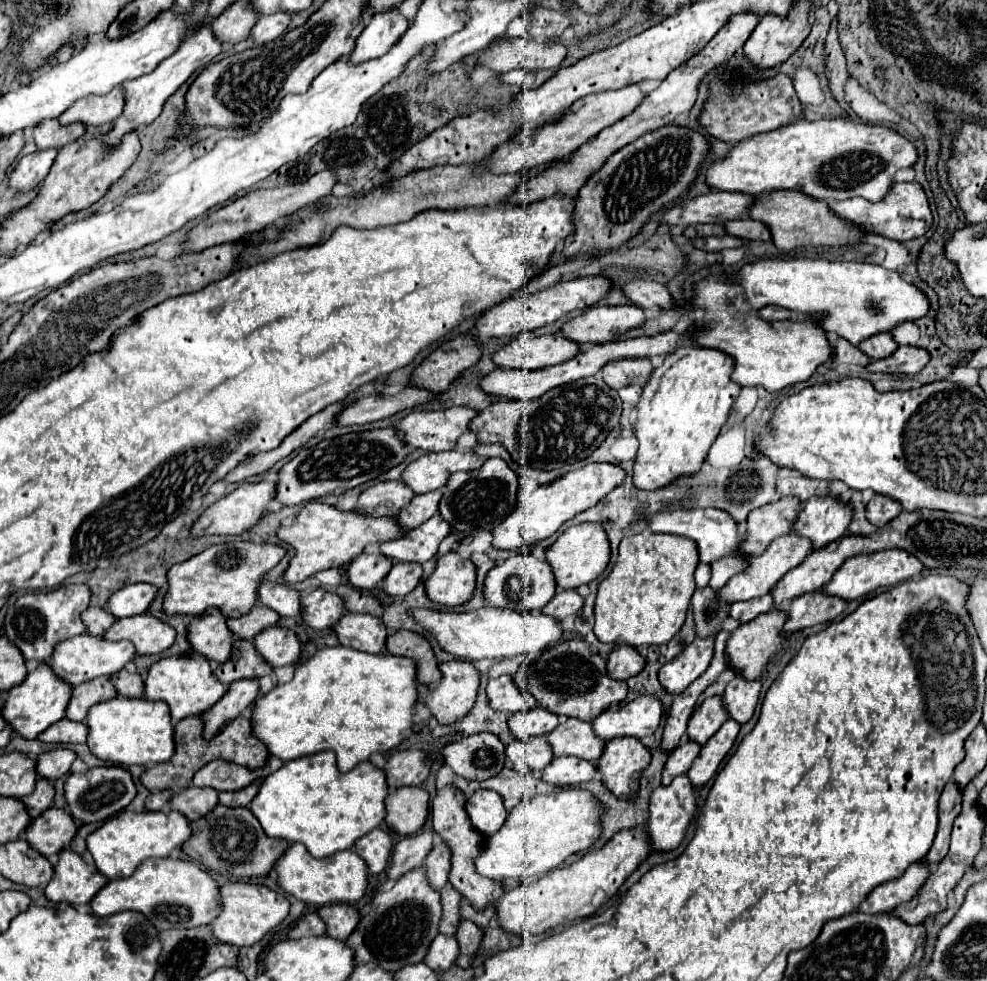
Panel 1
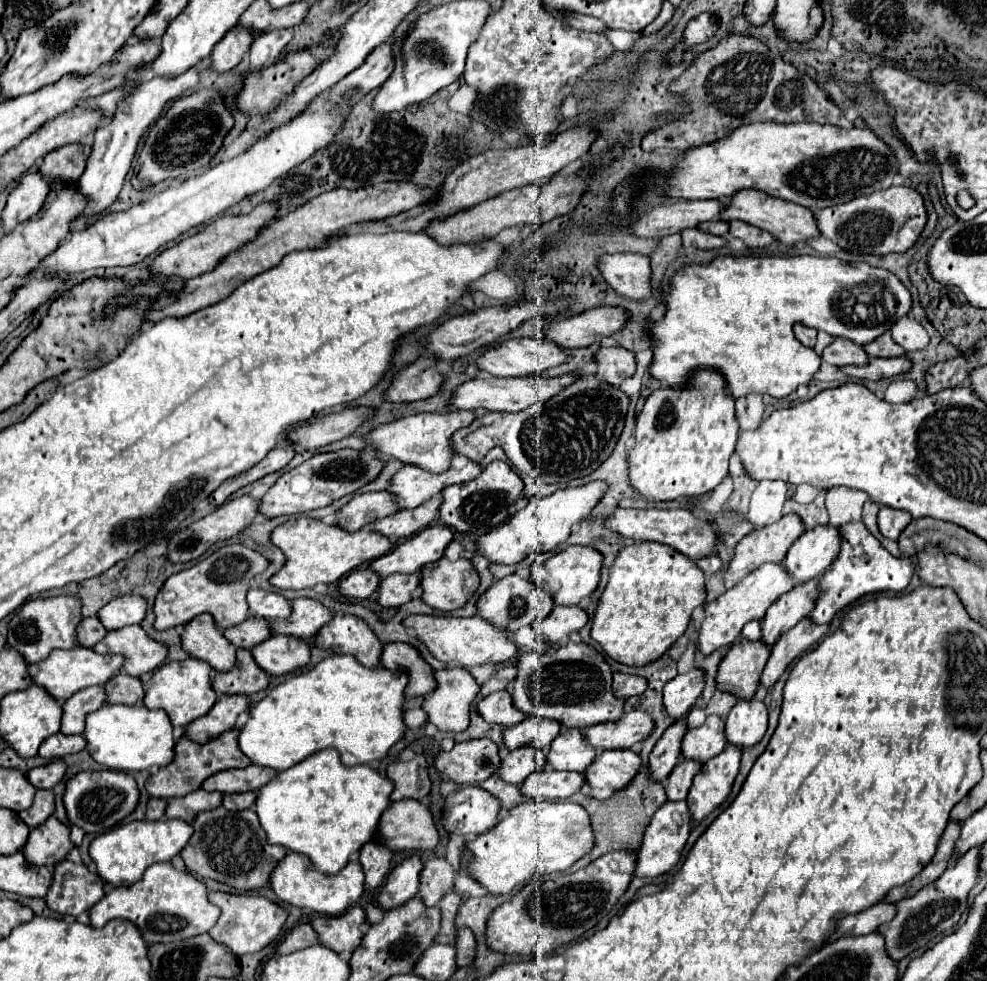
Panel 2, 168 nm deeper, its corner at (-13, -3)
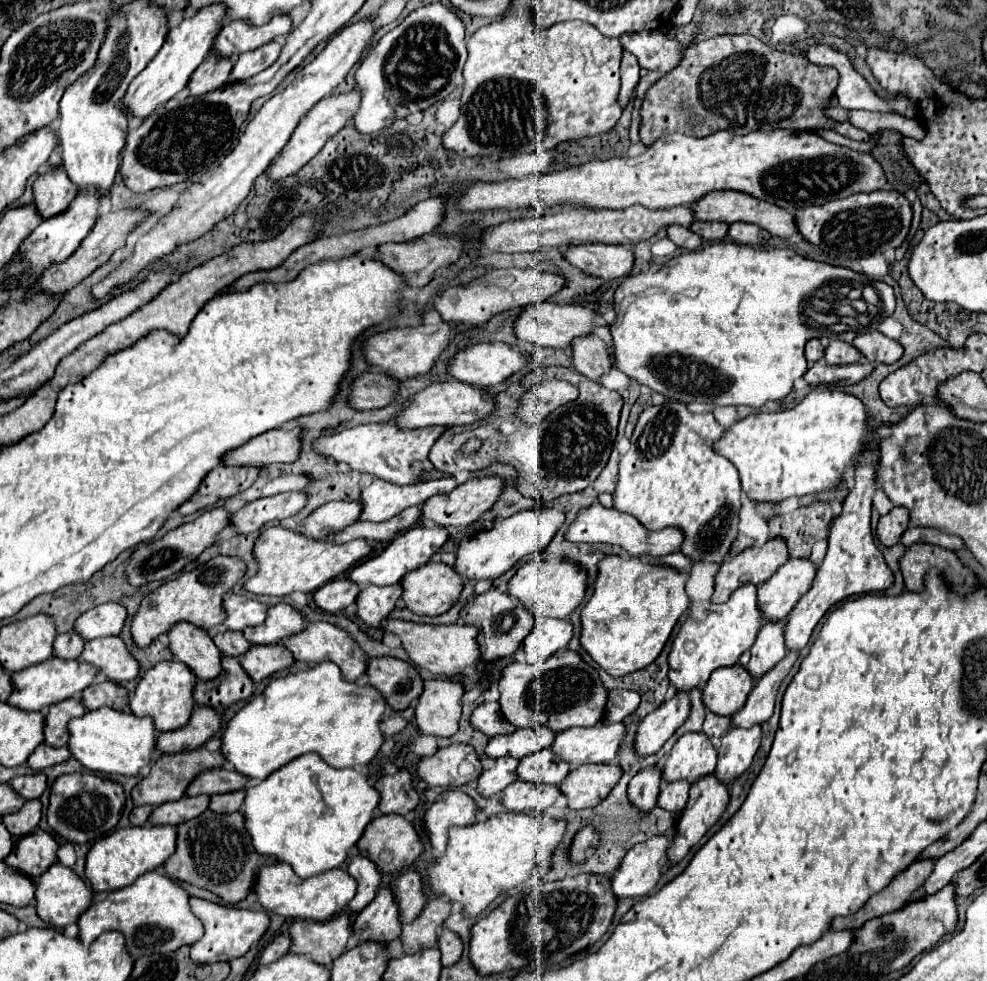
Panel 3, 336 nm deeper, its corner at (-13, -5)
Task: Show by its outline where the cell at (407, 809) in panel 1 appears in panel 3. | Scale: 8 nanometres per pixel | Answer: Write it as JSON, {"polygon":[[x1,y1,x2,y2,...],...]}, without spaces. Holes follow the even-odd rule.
{"polygon":[[399,814,375,816,371,820,371,824,365,828,363,836,359,838,357,848,363,856,371,858,377,864,377,868,385,874,395,874,395,872,403,870,405,866,411,866,423,852,423,844,421,844,417,830,413,828,413,824,407,818,403,818]]}

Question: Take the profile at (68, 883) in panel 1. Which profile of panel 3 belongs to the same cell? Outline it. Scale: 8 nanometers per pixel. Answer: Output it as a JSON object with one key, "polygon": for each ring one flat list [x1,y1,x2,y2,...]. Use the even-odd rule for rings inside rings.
{"polygon":[[55,862,43,876,39,876,35,898,37,898,37,914,39,914,39,918,43,922,47,922,47,924,63,928,67,924,77,922,79,916,87,910,87,906,91,906,93,890,71,868]]}

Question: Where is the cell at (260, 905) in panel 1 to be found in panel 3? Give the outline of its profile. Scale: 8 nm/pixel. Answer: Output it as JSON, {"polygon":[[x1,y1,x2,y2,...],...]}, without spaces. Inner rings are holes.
{"polygon":[[191,898,191,910,205,926,203,938,191,946,191,960,195,964,213,964,219,960,231,962,235,958,245,956,251,950,251,946,261,940,261,936,267,932,271,924,269,916,263,910,257,912,257,910,245,910,245,908,229,908,203,898]]}

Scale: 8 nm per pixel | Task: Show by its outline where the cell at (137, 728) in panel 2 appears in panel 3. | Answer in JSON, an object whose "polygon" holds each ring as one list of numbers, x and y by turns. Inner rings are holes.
{"polygon":[[111,708,91,710,81,718,69,722,69,750,89,770,103,774,125,774,135,776,141,768,151,764,151,754,157,746,155,722,149,716,139,718,131,712,119,712]]}

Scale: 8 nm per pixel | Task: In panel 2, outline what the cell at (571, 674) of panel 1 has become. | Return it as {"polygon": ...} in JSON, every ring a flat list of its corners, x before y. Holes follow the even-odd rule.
{"polygon":[[567,642,559,650,537,654,525,652,517,658,517,676,513,680,513,704,523,714,549,718,567,728,585,730,607,720,615,720,623,714,623,702,611,692,611,668,603,654,595,648,579,642],[527,678,529,678,529,704,527,704]]}

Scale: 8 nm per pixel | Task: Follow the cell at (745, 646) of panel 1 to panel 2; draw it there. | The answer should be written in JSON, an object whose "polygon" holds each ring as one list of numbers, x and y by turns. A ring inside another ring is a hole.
{"polygon":[[739,638,739,642,729,648,719,664,719,672,715,676,717,690,733,694,741,700,751,700,757,692,769,652,771,648,765,648,761,640,749,642,745,638]]}

